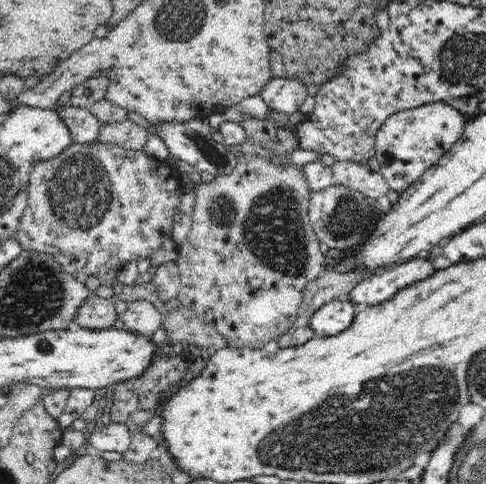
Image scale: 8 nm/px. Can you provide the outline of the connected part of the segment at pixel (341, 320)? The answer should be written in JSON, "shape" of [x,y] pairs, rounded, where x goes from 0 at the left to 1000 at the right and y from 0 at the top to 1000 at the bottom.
{"shape":[[[712,616],[679,622],[648,640],[628,674],[642,680],[650,696],[687,694],[720,676],[735,640]]]}

